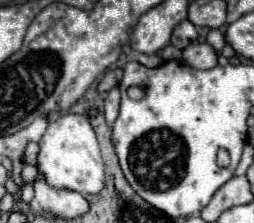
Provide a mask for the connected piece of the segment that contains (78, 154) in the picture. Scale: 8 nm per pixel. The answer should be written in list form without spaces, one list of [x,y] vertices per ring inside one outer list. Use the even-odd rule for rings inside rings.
[[[65,113],[57,121],[51,121],[45,135],[39,141],[39,171],[45,173],[45,181],[53,187],[65,187],[79,191],[83,195],[87,193],[99,193],[105,185],[105,173],[103,173],[103,159],[99,153],[99,143],[95,137],[93,127],[83,115]]]

